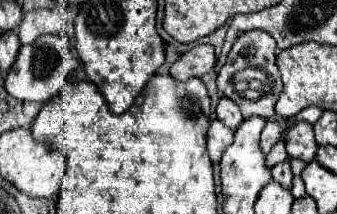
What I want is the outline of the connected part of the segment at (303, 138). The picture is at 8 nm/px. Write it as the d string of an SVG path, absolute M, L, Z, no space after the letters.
M297 122L285 134L285 148L291 158L299 158L303 162L311 162L317 152L317 142L313 136L313 126L309 122Z

